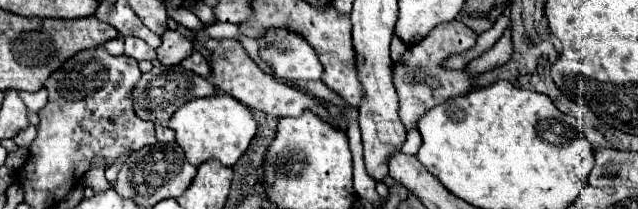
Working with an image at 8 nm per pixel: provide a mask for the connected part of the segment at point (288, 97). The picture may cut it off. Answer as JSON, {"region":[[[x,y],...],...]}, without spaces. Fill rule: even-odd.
{"region":[[[194,31],[194,39],[198,39],[202,43],[202,47],[210,51],[210,69],[212,69],[210,81],[214,83],[216,89],[236,97],[238,101],[242,101],[244,105],[248,105],[252,109],[260,109],[260,111],[264,111],[268,115],[274,115],[278,119],[280,117],[298,117],[308,107],[316,115],[320,115],[322,119],[326,119],[326,121],[330,121],[334,125],[328,111],[314,97],[298,91],[298,89],[294,89],[290,85],[278,83],[274,77],[260,71],[258,65],[250,59],[250,55],[244,51],[244,47],[236,39],[210,39],[206,35],[206,31]]]}

